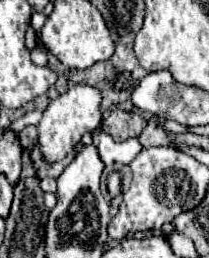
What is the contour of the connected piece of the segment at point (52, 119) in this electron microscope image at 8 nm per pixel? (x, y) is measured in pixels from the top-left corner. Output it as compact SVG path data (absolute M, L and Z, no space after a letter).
M75 84L65 94L49 102L39 122L39 144L37 148L49 162L59 162L75 148L83 134L93 132L101 124L101 90L89 84Z

